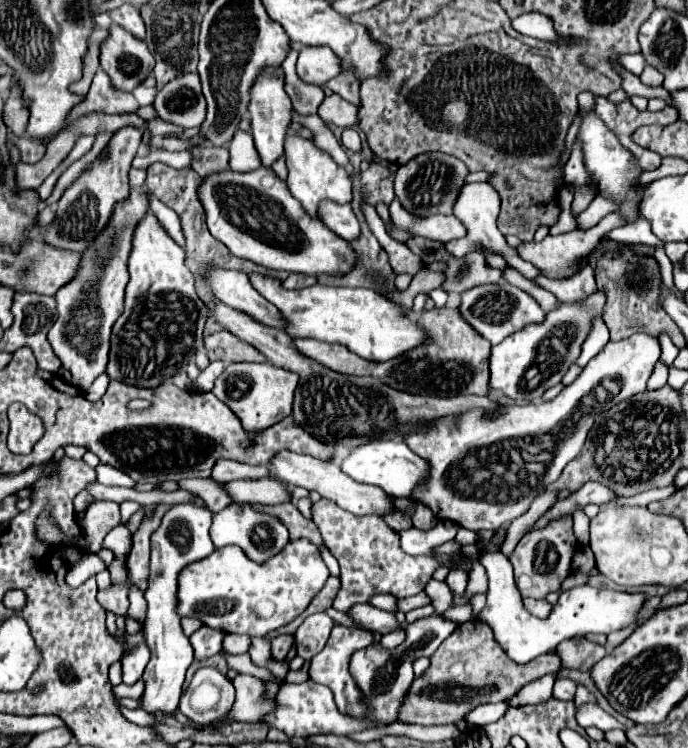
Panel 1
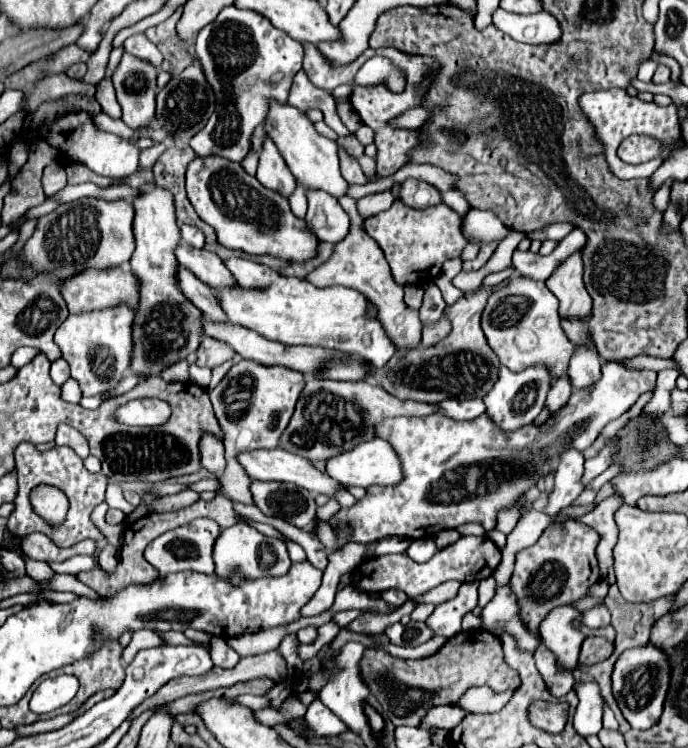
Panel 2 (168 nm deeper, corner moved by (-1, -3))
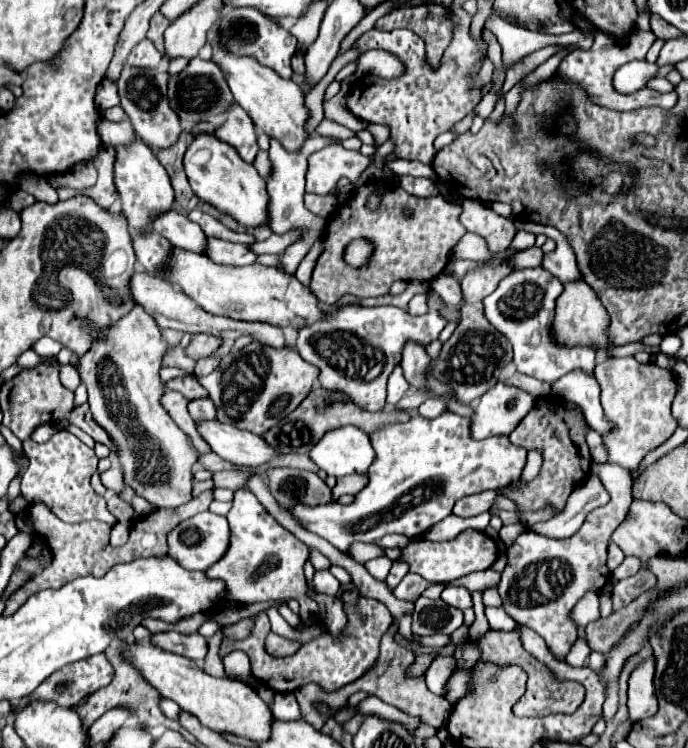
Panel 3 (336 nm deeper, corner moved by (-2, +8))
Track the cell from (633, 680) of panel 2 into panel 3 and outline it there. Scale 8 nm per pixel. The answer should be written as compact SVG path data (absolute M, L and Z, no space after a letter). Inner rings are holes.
M654 660L640 664L628 682L628 710L634 722L650 718L658 710L658 700L654 694Z

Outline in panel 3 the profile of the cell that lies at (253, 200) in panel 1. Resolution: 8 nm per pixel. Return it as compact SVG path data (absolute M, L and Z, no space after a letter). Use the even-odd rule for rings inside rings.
M200 132L190 142L186 154L184 154L184 168L186 176L190 180L192 190L200 200L216 206L220 212L230 214L234 220L244 224L246 228L254 228L258 224L266 224L266 206L268 206L268 194L266 194L266 180L260 178L256 168L252 164L246 164L240 160L240 156L234 152L234 148L222 140L218 140L214 134Z

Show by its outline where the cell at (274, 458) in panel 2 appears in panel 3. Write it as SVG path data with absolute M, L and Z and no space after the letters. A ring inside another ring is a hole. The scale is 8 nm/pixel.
M200 420L196 422L196 430L218 456L236 466L260 466L270 462L276 454L270 444L264 444L264 438L232 424Z

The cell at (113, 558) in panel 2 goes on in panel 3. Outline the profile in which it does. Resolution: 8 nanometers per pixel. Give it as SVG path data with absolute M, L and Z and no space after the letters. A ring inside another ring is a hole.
M116 524L114 528L112 528L112 536L110 536L110 542L112 542L112 546L122 546L126 540L128 540L128 526L124 526L124 524Z

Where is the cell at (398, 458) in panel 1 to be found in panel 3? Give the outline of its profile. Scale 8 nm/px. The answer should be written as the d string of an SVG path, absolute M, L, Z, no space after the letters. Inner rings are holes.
M340 426L324 434L324 438L310 450L312 462L328 476L362 474L374 462L374 448L370 436L360 428Z

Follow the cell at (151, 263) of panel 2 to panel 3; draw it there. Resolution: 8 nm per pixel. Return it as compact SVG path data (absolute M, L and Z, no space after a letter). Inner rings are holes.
M136 136L130 144L116 146L116 160L114 160L114 184L122 200L122 214L128 220L128 226L136 232L150 230L152 216L160 212L168 212L174 202L174 192L168 180L166 170L154 156L154 152Z

